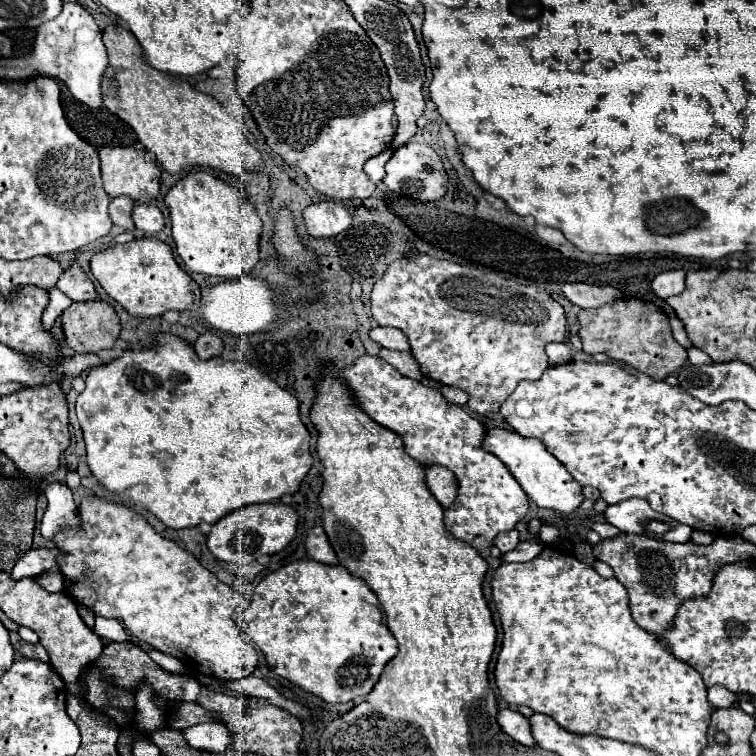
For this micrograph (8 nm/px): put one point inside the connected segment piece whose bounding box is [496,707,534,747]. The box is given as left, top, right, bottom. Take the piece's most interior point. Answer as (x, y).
(512, 723)

